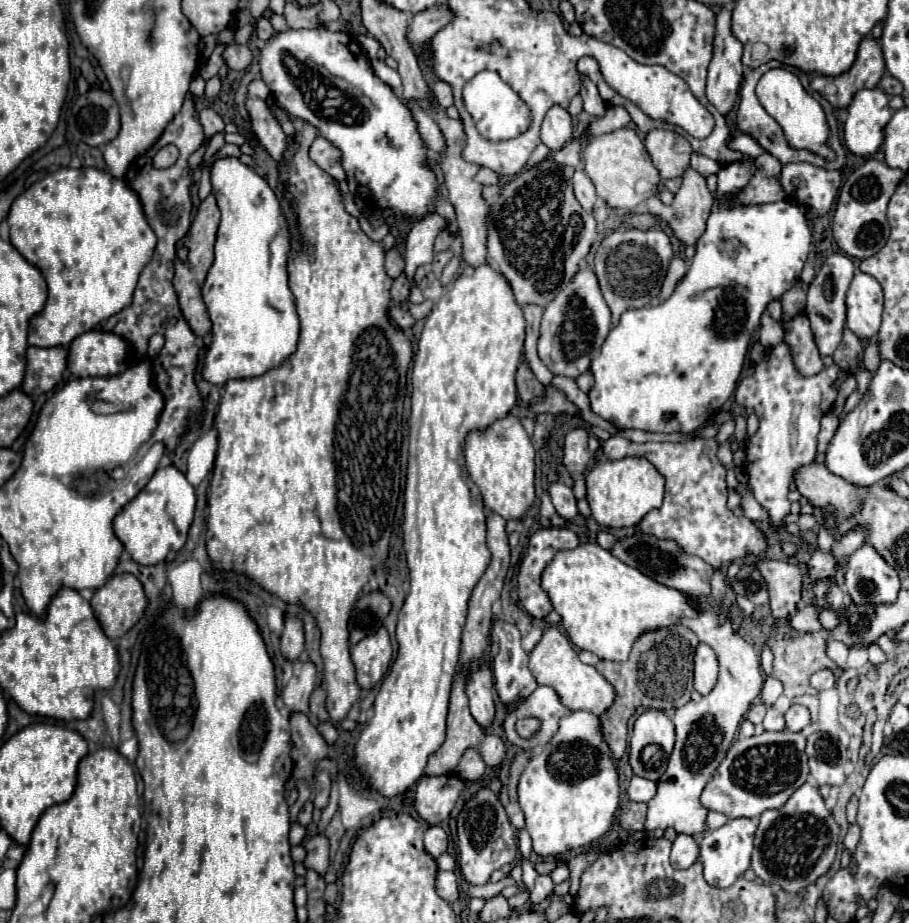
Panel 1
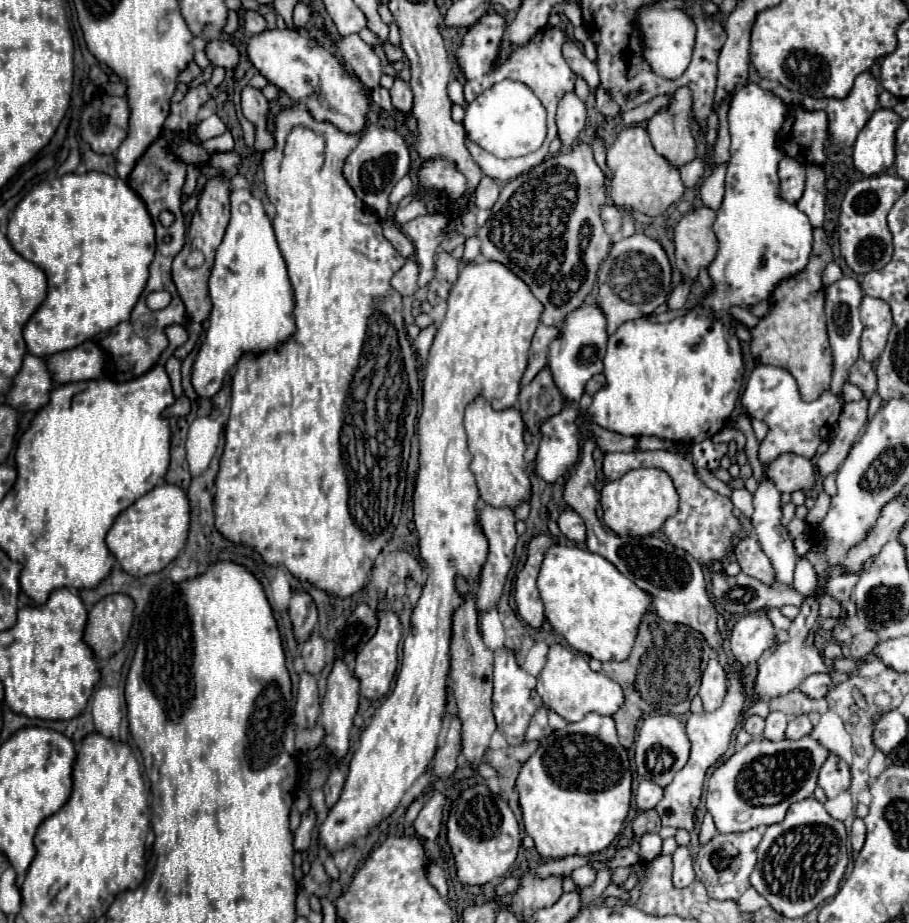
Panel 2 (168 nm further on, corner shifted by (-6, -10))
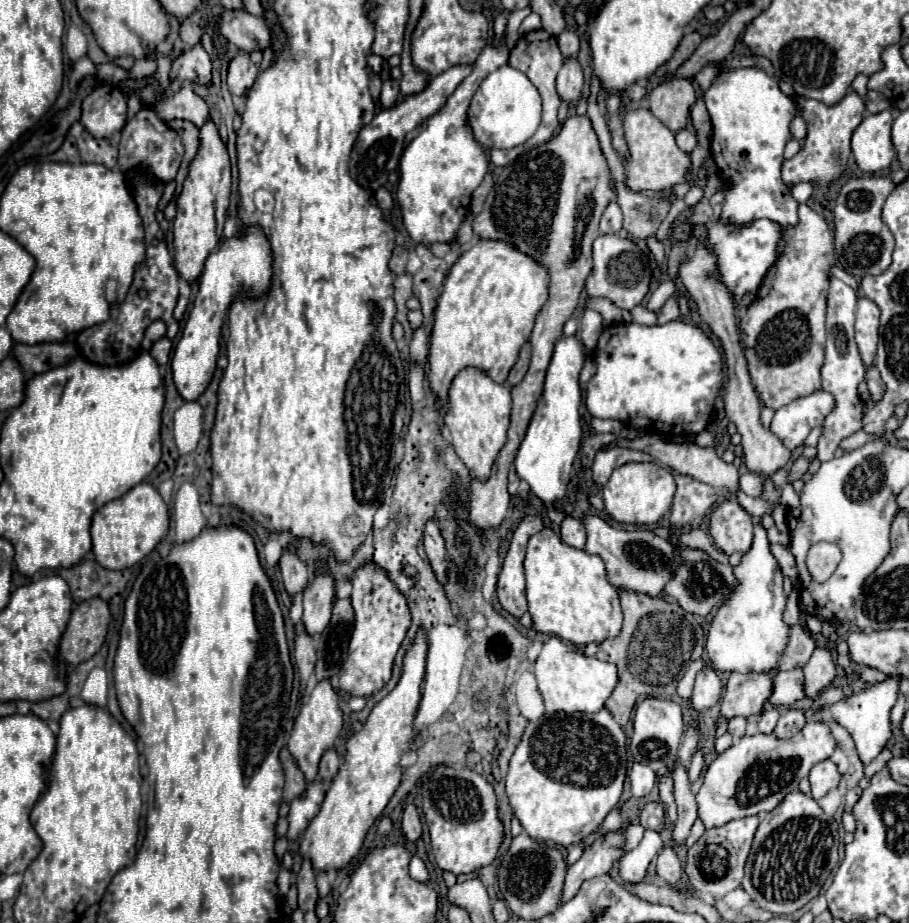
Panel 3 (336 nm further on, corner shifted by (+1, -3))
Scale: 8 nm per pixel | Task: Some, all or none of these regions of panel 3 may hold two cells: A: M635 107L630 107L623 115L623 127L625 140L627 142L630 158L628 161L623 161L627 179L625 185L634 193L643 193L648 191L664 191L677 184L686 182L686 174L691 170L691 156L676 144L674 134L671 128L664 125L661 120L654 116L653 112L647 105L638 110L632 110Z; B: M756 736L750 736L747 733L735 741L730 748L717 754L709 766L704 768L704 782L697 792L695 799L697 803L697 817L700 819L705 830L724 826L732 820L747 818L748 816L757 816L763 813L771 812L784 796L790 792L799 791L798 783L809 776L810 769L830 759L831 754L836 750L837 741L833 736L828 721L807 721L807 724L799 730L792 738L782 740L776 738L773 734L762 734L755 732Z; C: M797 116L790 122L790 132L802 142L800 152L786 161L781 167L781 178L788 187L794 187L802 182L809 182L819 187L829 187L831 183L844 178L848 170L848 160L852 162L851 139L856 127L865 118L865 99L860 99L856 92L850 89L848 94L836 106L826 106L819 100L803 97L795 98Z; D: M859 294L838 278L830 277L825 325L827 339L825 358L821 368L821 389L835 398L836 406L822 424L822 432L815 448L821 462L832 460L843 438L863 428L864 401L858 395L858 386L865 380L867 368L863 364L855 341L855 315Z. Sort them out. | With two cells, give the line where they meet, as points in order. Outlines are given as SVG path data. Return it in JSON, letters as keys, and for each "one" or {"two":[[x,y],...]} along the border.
{"A":"one","B":"one","C":{"two":[[797,115],[805,121],[807,127],[807,132],[802,141]]},"D":"one"}

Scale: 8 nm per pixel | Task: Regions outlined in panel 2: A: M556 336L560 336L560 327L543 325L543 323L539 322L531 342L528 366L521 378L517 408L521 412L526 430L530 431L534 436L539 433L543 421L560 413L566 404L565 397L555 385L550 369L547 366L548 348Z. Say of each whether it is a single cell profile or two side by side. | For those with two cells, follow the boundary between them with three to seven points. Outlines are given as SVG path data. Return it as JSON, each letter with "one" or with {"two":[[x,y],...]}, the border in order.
{"A":{"two":[[546,366],[529,382],[520,386]]}}

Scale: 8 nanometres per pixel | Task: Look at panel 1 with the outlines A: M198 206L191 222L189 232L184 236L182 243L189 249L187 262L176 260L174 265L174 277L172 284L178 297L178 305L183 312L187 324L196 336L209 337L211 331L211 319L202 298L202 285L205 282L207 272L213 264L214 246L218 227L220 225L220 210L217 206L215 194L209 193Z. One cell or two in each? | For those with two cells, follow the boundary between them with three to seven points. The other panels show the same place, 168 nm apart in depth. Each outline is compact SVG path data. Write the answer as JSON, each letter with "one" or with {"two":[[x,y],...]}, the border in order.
{"A":"one"}

